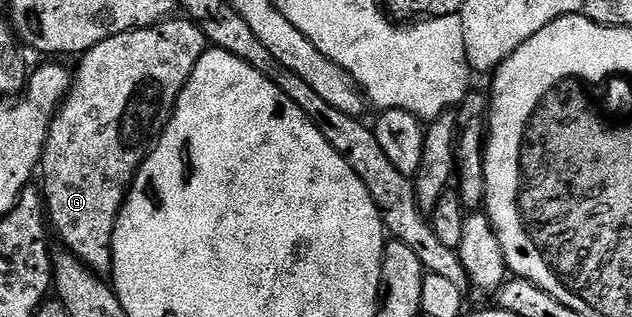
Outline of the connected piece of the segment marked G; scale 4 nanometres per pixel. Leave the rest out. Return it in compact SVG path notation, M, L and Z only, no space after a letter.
M174 18L150 28L115 34L115 38L107 38L107 42L87 50L76 61L77 72L75 68L69 92L49 124L39 176L45 179L43 199L55 236L57 231L58 238L65 243L62 245L98 274L108 273L113 267L113 231L121 204L141 163L153 151L153 145L173 117L177 95L185 89L195 62L199 62L205 51L207 41L203 30L188 18Z

